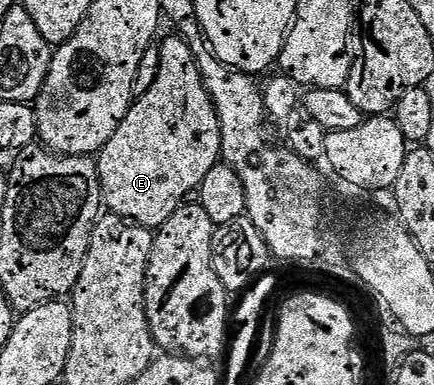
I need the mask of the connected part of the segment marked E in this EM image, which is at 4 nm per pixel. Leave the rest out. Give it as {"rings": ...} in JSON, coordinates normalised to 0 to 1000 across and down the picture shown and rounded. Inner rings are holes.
{"rings":[[[396,86],[389,101],[373,101],[364,112],[369,166],[355,221],[306,265],[263,356],[253,356],[226,395],[237,535],[256,556],[343,595],[364,595],[412,538],[424,535],[440,509],[433,504],[459,491],[475,449],[484,449],[484,439],[493,439],[512,413],[502,294],[452,166],[452,140],[412,88]]]}

